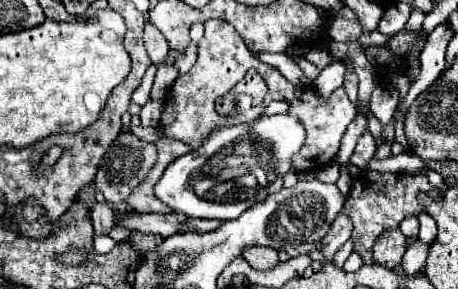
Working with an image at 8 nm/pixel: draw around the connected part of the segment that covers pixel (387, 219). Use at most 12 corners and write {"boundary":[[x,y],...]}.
{"boundary":[[360,171],[342,209],[354,251],[442,194],[424,175]]}

